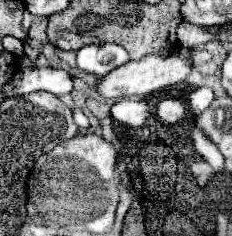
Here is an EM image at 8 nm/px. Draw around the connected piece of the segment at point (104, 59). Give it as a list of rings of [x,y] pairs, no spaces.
[[[87,45],[77,51],[77,67],[99,77],[127,61],[129,55],[121,45]]]

